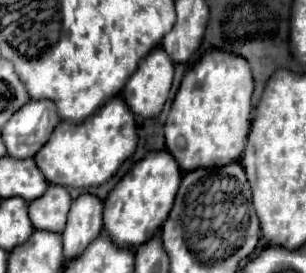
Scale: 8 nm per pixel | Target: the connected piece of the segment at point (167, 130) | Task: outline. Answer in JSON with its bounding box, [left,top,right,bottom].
[164,49,252,171]

